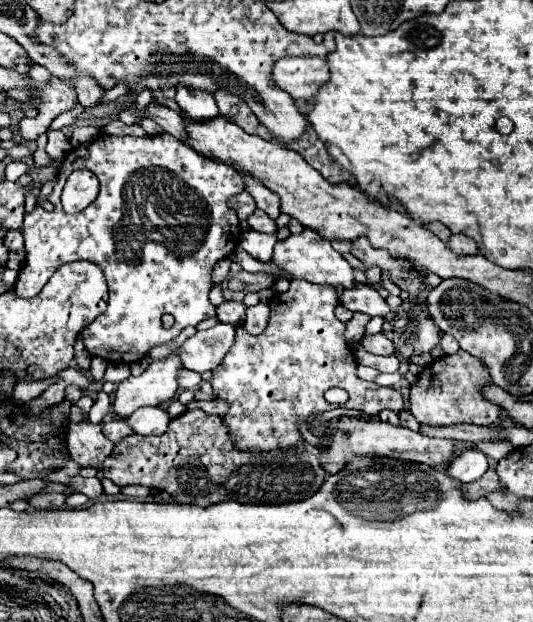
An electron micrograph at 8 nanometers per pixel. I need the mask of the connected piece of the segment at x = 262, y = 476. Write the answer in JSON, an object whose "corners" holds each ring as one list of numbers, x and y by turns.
{"corners":[[187,410,185,414,173,418,167,426,167,432,161,436,127,436,123,438,111,456,103,462,105,478,113,480,117,486,141,484,151,490,165,490,179,504,211,506,223,500,235,500,245,504,285,504,305,500,319,490,327,472,319,462,319,448,311,450,271,450,271,452,241,452,233,448,233,442,227,436,227,428,219,416,209,416,201,410]]}

